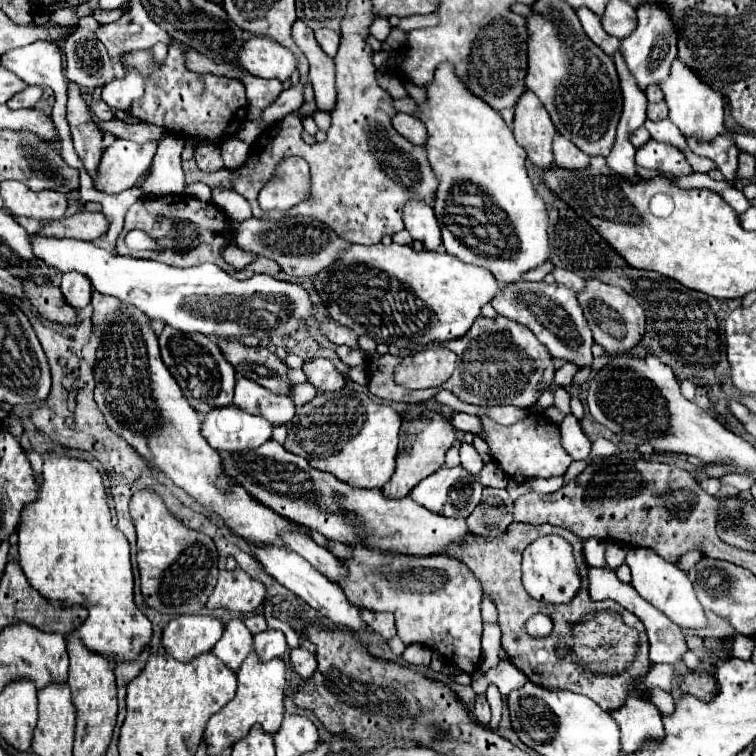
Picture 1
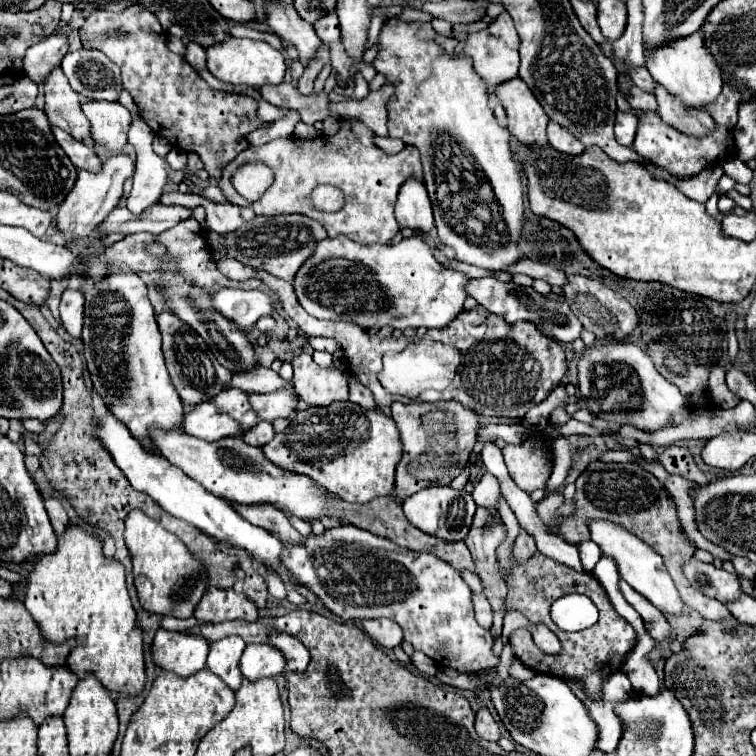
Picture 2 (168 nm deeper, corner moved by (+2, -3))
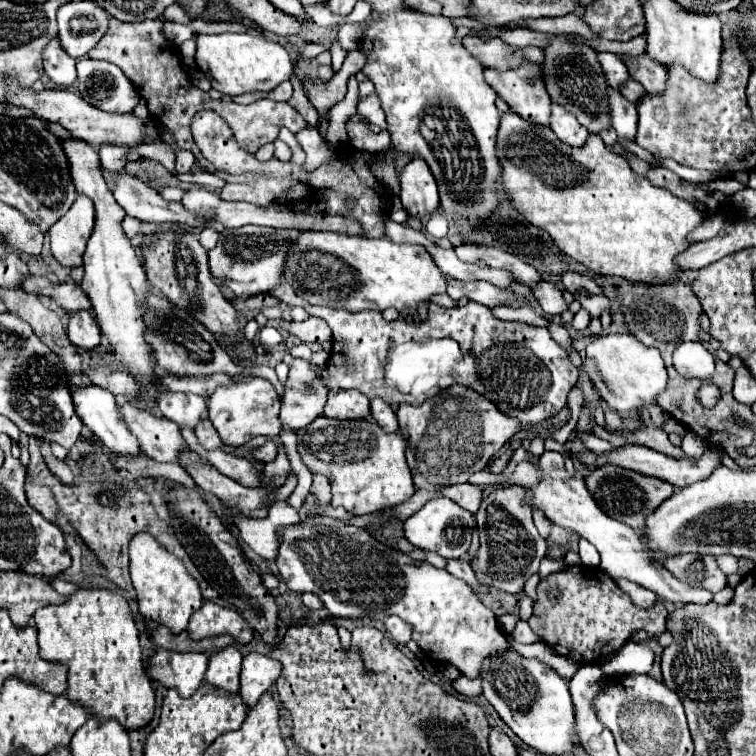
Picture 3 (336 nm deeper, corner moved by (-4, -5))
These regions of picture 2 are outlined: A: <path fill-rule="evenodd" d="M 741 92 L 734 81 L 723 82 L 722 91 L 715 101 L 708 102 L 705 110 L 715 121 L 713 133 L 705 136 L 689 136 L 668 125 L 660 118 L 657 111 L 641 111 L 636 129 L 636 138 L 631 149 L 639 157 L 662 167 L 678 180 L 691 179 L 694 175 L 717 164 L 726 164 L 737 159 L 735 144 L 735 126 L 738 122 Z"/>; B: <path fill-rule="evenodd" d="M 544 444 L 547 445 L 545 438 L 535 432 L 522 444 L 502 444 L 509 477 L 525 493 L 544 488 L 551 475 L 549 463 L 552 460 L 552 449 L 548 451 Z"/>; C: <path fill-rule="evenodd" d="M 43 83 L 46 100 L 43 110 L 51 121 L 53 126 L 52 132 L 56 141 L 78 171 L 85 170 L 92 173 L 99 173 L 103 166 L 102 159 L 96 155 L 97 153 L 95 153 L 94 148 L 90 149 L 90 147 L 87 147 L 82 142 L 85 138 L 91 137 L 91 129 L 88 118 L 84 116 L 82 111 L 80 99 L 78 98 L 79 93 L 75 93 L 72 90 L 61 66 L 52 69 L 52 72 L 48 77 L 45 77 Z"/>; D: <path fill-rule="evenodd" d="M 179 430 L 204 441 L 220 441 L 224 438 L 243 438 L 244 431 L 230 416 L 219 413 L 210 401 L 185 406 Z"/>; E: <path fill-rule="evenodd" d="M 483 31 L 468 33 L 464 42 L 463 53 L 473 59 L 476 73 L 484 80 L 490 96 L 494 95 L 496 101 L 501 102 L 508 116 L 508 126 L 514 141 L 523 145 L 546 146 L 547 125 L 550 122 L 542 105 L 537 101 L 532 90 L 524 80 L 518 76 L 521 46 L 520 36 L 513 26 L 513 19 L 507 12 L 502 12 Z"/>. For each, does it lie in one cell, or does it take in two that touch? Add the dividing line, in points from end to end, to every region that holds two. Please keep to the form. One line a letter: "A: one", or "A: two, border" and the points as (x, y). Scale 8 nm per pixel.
A: one
B: one
C: two, border (53, 127), (58, 126), (81, 142)
D: one
E: two, border (517, 76), (500, 82), (493, 89), (494, 94)

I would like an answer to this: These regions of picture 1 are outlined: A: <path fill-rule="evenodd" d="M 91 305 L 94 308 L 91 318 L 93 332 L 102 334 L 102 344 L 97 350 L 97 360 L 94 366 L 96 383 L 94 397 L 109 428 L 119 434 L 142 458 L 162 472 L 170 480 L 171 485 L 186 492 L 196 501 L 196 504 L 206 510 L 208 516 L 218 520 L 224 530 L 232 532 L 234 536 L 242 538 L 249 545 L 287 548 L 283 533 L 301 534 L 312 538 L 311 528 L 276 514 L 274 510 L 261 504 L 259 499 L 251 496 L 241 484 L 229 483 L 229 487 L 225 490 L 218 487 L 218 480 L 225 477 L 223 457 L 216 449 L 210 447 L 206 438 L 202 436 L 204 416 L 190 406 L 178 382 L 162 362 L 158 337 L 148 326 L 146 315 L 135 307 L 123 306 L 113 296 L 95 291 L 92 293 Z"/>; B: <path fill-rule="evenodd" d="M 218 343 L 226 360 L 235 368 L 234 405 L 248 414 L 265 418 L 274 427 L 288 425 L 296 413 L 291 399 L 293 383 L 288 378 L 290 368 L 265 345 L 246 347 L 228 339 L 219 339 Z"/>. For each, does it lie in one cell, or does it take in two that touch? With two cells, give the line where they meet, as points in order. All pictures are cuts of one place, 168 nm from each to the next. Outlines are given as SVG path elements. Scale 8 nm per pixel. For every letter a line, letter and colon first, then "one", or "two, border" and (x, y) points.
A: one
B: two, border (236, 376), (244, 375), (266, 387), (271, 392), (290, 397)

